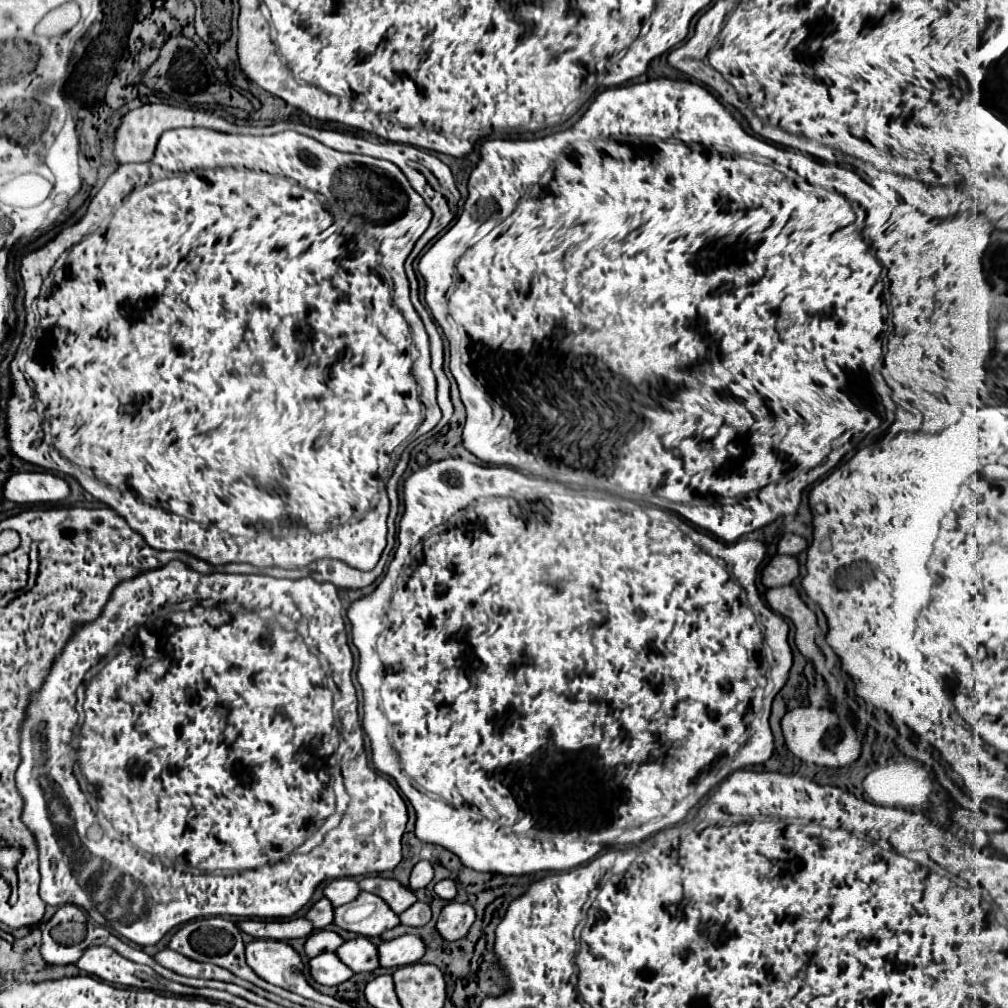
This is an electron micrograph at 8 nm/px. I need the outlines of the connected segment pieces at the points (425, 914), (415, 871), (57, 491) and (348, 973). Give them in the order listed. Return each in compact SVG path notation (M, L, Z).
M421 901L413 903L407 911L399 915L399 921L409 927L423 927L429 919L431 919L431 909L427 903L421 903Z
M421 859L421 861L415 863L415 867L411 869L411 875L409 875L409 889L411 889L411 891L417 891L417 889L425 887L431 879L433 879L433 867L431 867L429 861Z
M15 473L3 483L1 493L13 503L47 503L65 499L69 485L53 473Z
M321 953L309 961L309 975L319 985L339 985L351 979L355 973L345 967L335 953Z

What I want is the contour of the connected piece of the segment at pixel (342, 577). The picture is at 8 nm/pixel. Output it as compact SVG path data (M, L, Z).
M387 555L381 557L381 561L377 563L373 571L363 573L363 571L351 569L349 565L337 559L321 559L319 561L319 581L323 583L331 581L335 587L341 587L341 589L363 589L381 575L385 563L387 563Z

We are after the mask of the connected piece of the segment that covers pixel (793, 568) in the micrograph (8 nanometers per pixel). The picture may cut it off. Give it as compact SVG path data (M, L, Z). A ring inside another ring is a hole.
M775 555L761 571L761 583L771 589L771 587L781 587L781 585L791 585L795 577L799 575L799 563L791 555Z

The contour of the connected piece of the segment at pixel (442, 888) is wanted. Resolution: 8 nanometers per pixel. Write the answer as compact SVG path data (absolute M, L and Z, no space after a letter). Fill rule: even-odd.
M443 879L443 881L439 881L439 883L435 883L435 887L433 887L433 891L441 897L441 899L447 899L447 901L451 901L455 895L457 895L457 889L455 889L455 883L451 881L451 879Z

